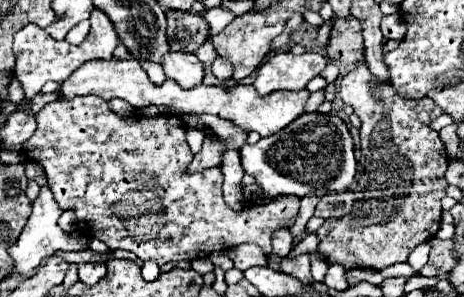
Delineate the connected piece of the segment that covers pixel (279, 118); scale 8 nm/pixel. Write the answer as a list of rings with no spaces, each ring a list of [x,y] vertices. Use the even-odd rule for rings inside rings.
[[[117,59],[89,61],[85,65],[81,65],[81,69],[77,69],[77,73],[73,73],[73,77],[69,77],[69,81],[63,81],[59,91],[63,97],[99,95],[105,101],[109,101],[113,97],[121,97],[133,107],[159,105],[159,107],[173,107],[173,109],[179,109],[183,113],[195,113],[195,115],[211,113],[211,115],[217,115],[221,119],[235,123],[237,127],[241,127],[245,131],[256,131],[261,137],[267,137],[267,135],[281,131],[295,117],[299,117],[303,113],[305,101],[309,97],[307,89],[273,91],[273,93],[261,97],[253,85],[241,85],[241,83],[231,85],[231,87],[201,83],[201,85],[195,85],[191,89],[183,89],[177,81],[165,79],[163,85],[155,85],[147,77],[147,73],[139,65],[139,61],[133,61],[133,59],[127,59],[127,61],[117,61]]]

